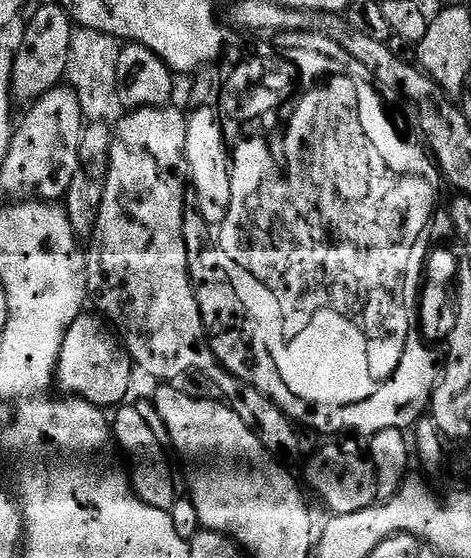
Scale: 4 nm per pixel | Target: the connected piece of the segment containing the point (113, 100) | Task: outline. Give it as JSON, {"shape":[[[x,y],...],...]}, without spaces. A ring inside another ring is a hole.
{"shape":[[[91,28],[73,29],[67,62],[67,77],[72,81],[75,92],[80,98],[83,117],[89,122],[104,122],[109,126],[117,124],[125,115],[126,109],[120,101],[116,85],[116,66],[121,47],[113,36]]]}

